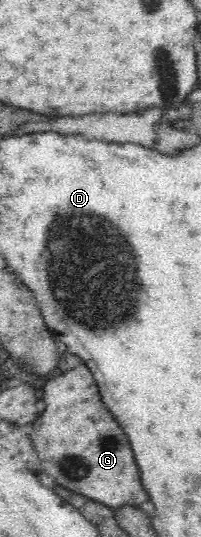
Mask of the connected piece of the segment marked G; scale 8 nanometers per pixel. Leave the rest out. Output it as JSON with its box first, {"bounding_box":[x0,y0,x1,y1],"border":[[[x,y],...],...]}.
{"bounding_box":[30,362,148,510],"border":[[[82,362],[76,368],[72,368],[70,372],[50,380],[44,386],[46,410],[44,410],[44,414],[39,414],[38,420],[32,424],[34,430],[32,430],[30,438],[34,442],[34,448],[38,450],[38,456],[42,460],[44,470],[60,486],[74,490],[74,492],[87,496],[96,502],[104,503],[113,510],[124,506],[124,504],[138,506],[142,502],[148,502],[148,494],[140,482],[140,470],[136,466],[134,452],[130,448],[130,442],[128,442],[124,430],[118,426],[114,416],[104,406],[94,378],[91,370]]]}

